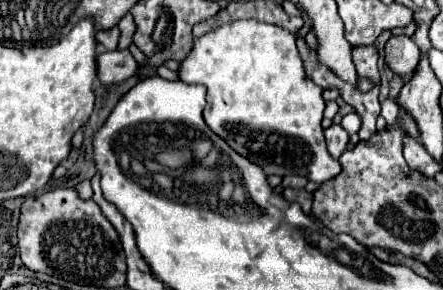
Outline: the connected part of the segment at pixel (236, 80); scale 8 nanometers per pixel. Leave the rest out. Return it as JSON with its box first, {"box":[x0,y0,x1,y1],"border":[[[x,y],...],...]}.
{"box":[177,20,341,184],"border":[[[235,20],[221,24],[193,40],[193,48],[179,64],[177,74],[179,80],[187,84],[203,84],[207,88],[207,106],[203,110],[203,118],[207,126],[237,154],[259,164],[265,174],[299,174],[317,184],[323,184],[341,172],[341,164],[339,160],[331,158],[325,148],[321,128],[325,110],[325,100],[321,96],[323,90],[305,74],[303,60],[297,52],[297,38],[305,37],[311,28],[303,26],[299,32],[291,34],[285,28],[257,20]]]}

